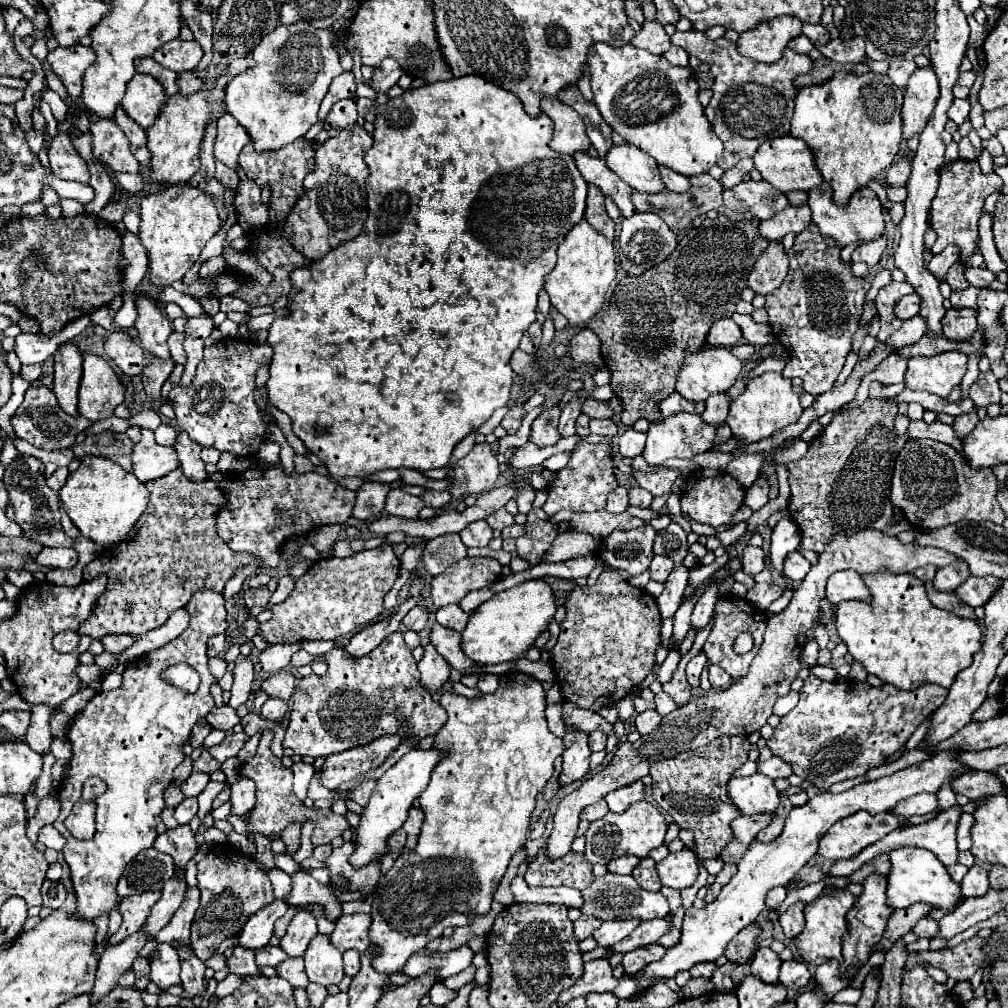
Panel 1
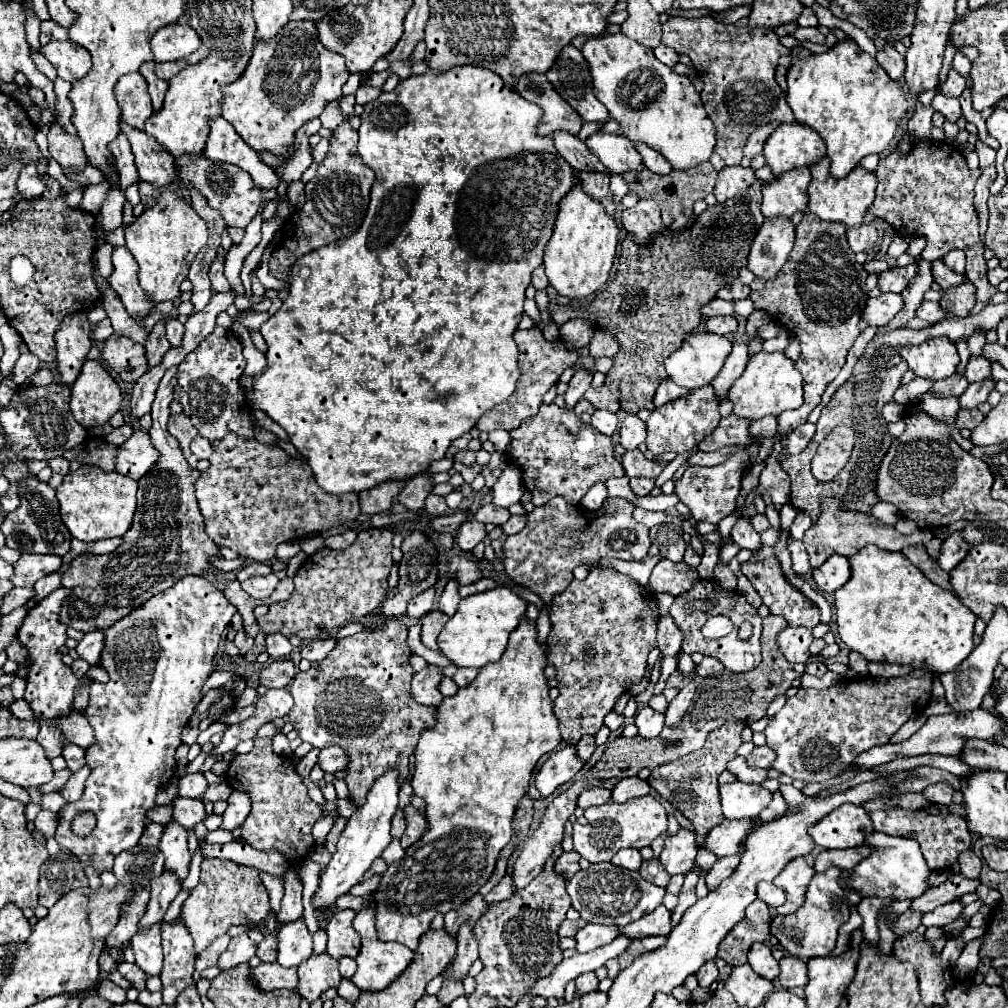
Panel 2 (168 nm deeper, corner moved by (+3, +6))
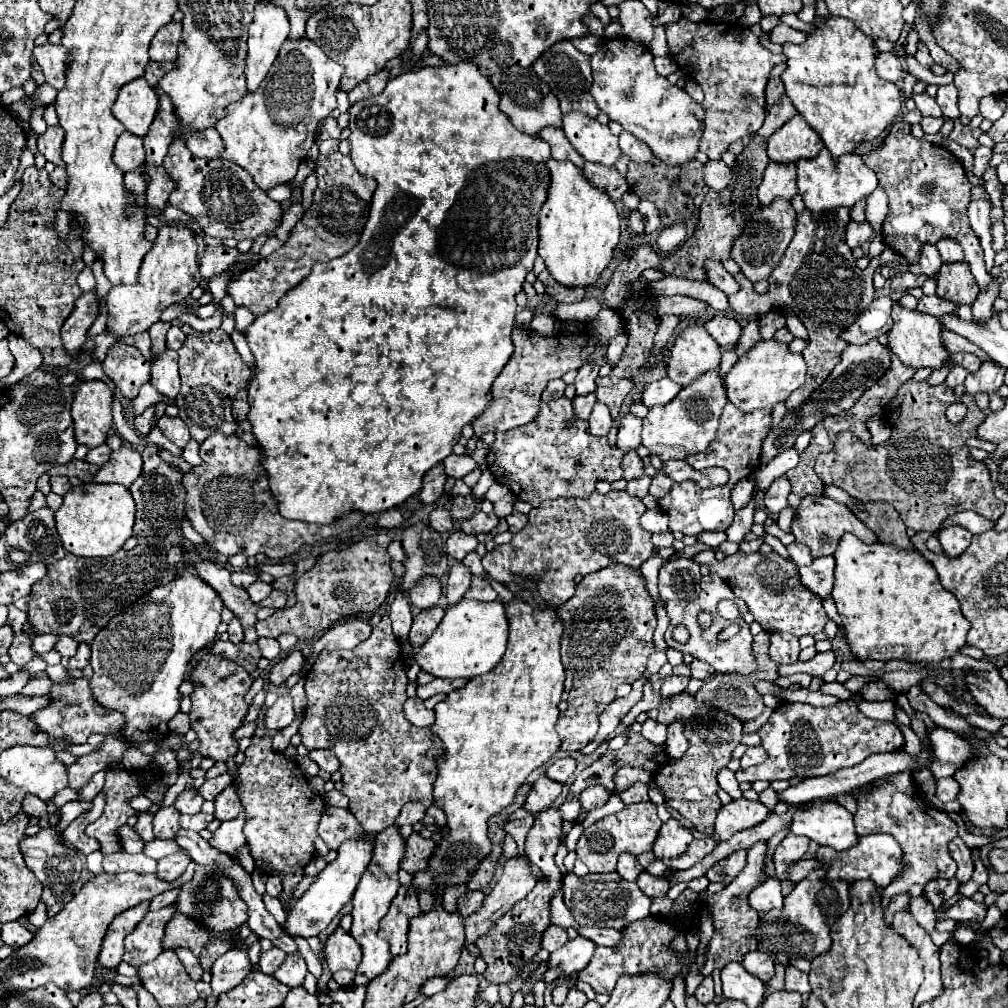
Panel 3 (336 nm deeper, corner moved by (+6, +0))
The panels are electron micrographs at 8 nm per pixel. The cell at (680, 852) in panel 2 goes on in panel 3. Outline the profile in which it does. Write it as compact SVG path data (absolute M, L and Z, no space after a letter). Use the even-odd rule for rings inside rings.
M670 818L668 822L662 824L658 838L654 842L654 854L658 858L676 858L680 856L680 852L684 852L684 848L688 848L688 844L692 842L692 832L682 826L678 820Z

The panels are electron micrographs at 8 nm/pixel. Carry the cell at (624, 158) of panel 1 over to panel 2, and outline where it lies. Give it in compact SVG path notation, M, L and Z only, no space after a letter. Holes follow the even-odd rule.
M599 130L591 134L585 144L613 174L625 174L633 170L641 172L645 168L635 144L625 136L615 136Z

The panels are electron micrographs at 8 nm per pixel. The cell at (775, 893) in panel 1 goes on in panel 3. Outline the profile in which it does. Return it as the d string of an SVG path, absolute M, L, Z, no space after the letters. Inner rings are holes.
M768 878L762 886L758 886L750 896L748 896L748 904L750 908L754 908L756 912L764 914L772 908L780 908L784 896L782 896L782 888L780 888L780 880L778 878Z

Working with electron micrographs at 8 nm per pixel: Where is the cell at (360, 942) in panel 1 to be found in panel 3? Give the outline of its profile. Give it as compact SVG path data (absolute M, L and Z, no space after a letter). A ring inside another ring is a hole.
M338 926L326 942L326 958L332 972L356 970L362 960L362 948L342 926Z

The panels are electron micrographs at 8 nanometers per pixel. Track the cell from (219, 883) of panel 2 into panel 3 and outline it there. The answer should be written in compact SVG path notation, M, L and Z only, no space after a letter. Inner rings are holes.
M176 912L172 916L172 920L166 924L162 948L164 950L188 948L198 956L204 950L204 944L208 944L210 938L212 936L208 936L208 932L204 932L204 928L200 928L200 924L196 924L188 916L182 916L180 912Z

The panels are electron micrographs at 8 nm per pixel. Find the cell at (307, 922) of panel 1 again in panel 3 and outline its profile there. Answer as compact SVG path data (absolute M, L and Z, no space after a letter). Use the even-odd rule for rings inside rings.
M288 956L286 962L274 972L274 978L286 984L288 988L298 988L304 984L306 962L302 956Z

